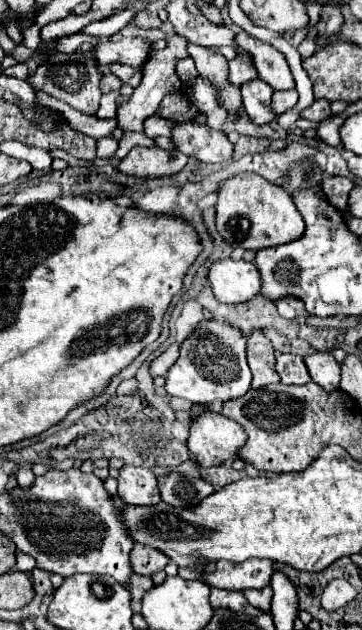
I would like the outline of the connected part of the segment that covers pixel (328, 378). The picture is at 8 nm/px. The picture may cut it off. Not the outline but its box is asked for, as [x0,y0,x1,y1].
[304,352,340,392]

